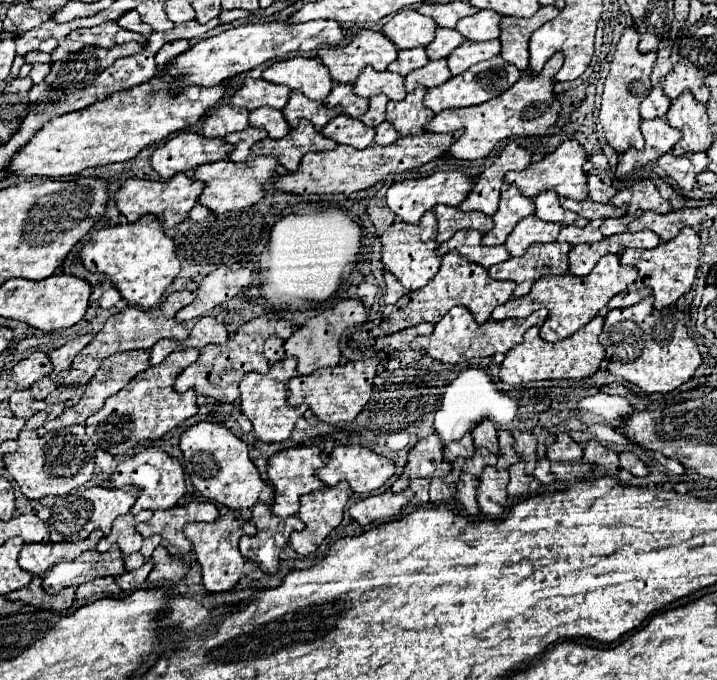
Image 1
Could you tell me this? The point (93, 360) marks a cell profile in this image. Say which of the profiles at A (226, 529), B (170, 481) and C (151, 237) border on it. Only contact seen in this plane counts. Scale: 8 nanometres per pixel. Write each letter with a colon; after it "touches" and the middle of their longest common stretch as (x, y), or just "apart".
A: apart
B: apart
C: touches (145, 308)

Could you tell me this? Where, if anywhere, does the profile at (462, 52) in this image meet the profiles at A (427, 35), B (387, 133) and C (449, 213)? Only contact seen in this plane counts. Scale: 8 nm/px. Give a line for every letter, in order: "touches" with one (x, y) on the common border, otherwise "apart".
A: apart
B: apart
C: apart

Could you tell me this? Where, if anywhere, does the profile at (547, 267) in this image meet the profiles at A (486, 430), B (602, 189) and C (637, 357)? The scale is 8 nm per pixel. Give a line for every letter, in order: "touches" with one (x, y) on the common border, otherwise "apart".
A: apart
B: apart
C: apart

